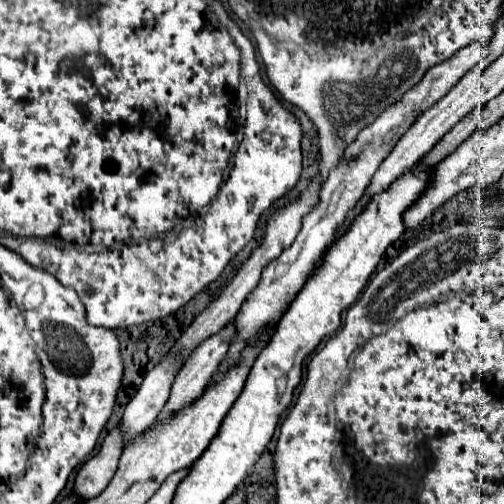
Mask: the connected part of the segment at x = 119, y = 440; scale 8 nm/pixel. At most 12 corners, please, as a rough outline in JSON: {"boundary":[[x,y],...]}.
{"boundary":[[118,425],[82,465],[72,491],[84,501],[102,493],[118,469]]}

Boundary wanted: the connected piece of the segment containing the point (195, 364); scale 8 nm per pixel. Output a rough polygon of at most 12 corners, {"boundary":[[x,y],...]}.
{"boundary":[[236,319],[192,351],[158,419],[192,403],[224,361]]}

